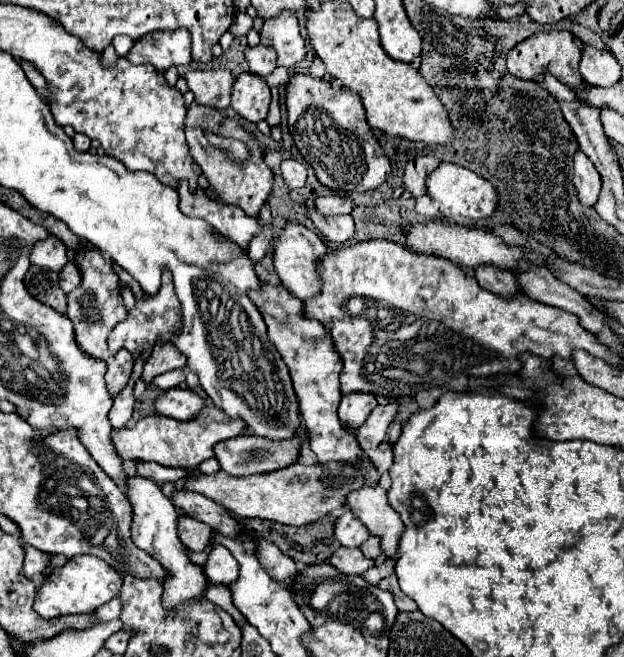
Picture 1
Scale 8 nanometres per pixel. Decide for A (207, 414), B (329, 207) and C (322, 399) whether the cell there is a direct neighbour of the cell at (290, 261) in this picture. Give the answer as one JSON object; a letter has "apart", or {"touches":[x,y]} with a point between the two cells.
{"A":"apart","B":"apart","C":{"touches":[290,292]}}

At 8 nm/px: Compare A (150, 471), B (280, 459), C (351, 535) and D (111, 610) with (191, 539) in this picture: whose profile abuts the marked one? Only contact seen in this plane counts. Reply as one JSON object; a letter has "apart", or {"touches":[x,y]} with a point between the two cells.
{"A":"apart","B":"apart","C":"apart","D":"apart"}

